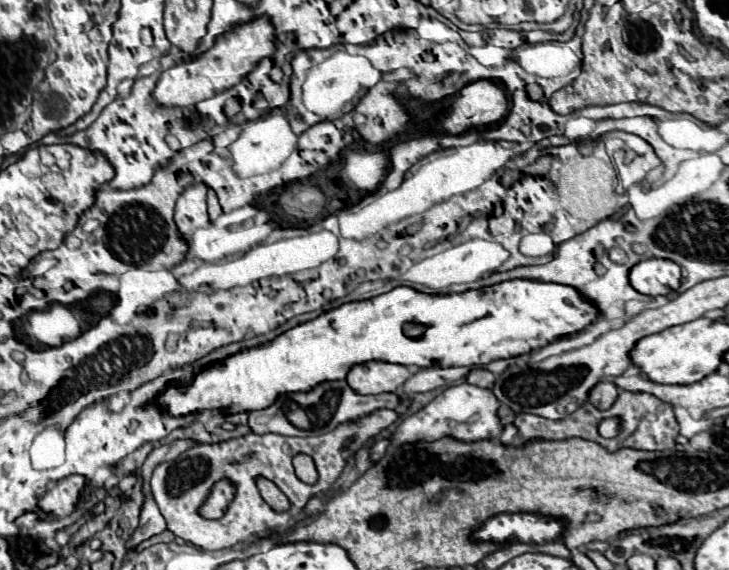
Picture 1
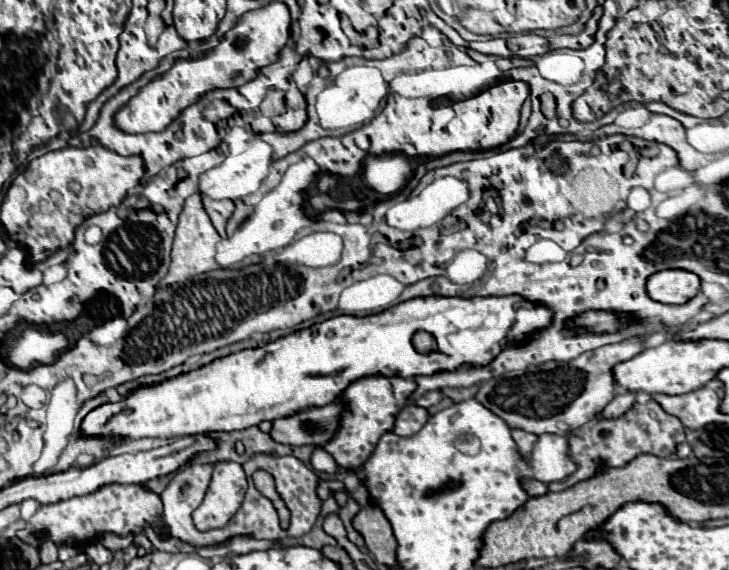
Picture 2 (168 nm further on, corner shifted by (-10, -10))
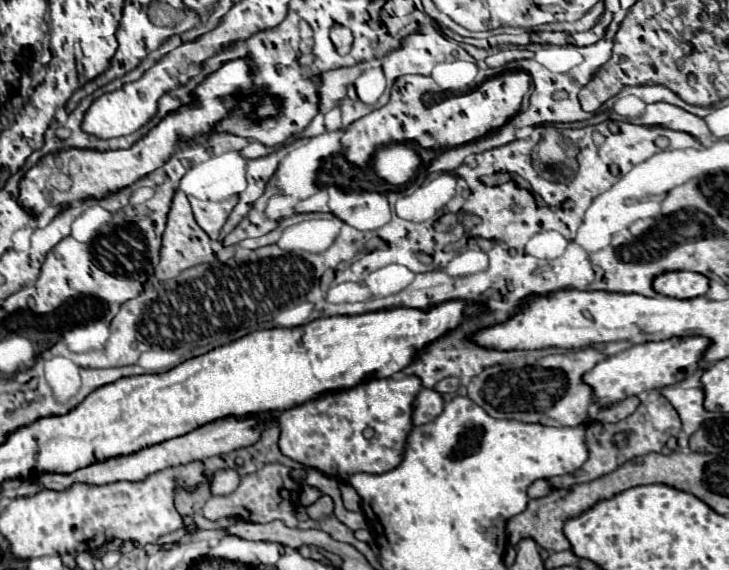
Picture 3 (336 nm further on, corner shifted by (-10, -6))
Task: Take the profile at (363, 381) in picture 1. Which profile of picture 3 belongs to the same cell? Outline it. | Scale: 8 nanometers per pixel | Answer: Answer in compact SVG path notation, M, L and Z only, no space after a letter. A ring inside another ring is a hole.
M417 376L379 378L343 392L327 392L303 406L275 414L271 422L281 428L279 448L291 460L317 468L323 474L345 482L355 472L381 474L393 470L403 456L403 444L413 428L413 400L421 388ZM371 430L371 436L365 432Z

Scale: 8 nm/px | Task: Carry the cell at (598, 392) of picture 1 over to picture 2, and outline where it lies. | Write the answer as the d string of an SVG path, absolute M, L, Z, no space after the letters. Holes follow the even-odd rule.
M635 392L617 394L617 396L603 408L603 418L619 418L619 416L623 416L633 404L635 404Z

